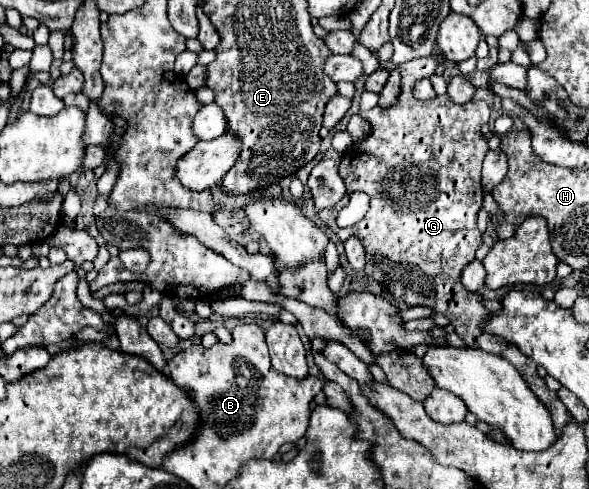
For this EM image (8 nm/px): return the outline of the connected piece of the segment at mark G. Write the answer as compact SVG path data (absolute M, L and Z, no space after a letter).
M436 56L430 58L416 58L410 62L400 64L398 68L402 72L402 94L394 108L372 108L368 112L360 112L364 120L370 122L372 134L364 142L352 144L340 164L340 178L346 184L346 194L352 192L366 192L370 196L370 210L358 224L350 228L340 228L336 224L336 214L348 204L350 196L344 196L334 208L320 210L320 220L332 228L332 232L346 240L350 236L358 236L366 246L366 276L386 286L396 300L404 300L408 306L432 306L436 312L444 314L450 324L456 328L456 334L472 348L480 348L484 352L496 354L506 358L514 364L514 368L522 374L524 382L530 386L530 390L544 402L544 406L550 410L554 428L558 434L562 434L562 426L570 420L570 412L566 406L558 400L558 392L550 392L544 378L536 374L536 364L530 358L526 358L514 344L506 342L504 338L484 332L482 324L490 320L490 312L482 304L482 296L468 292L460 282L460 272L466 264L470 264L476 258L476 250L482 244L482 234L476 226L476 214L482 208L482 184L480 184L480 168L484 162L484 156L488 152L488 144L480 134L480 126L488 122L490 108L484 100L474 100L468 104L454 104L448 96L436 96L432 100L416 100L412 94L414 82L420 78L430 78L436 70Z

